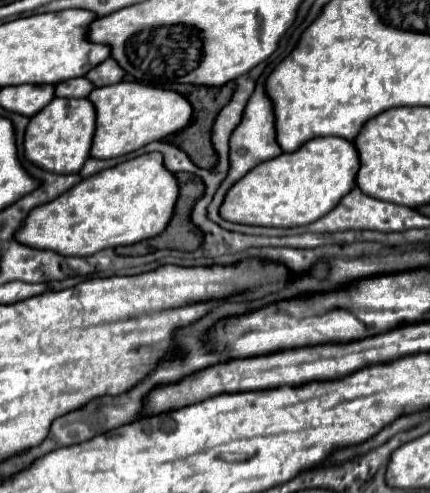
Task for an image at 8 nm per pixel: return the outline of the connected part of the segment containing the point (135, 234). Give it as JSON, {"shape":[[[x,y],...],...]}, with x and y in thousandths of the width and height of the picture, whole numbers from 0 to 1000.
{"shape":[[[372,308],[330,312],[321,320],[293,325],[265,341],[237,345],[209,361],[195,361],[167,389],[149,389],[149,398],[79,422],[65,434],[65,446],[56,450],[56,462],[47,462],[47,479],[37,479],[51,495],[93,503],[93,507],[130,507],[149,519],[214,519],[247,503],[316,495],[344,483],[367,479],[381,471],[391,450],[405,438],[409,406],[419,394],[419,377],[409,357],[381,337],[381,316]]]}

